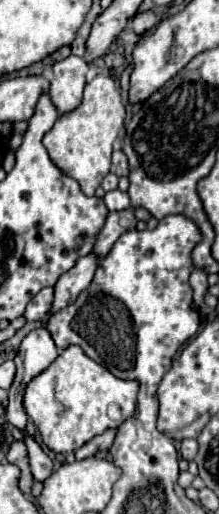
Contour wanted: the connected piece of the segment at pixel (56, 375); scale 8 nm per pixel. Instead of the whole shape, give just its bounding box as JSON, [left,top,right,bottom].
[24,345,138,453]

